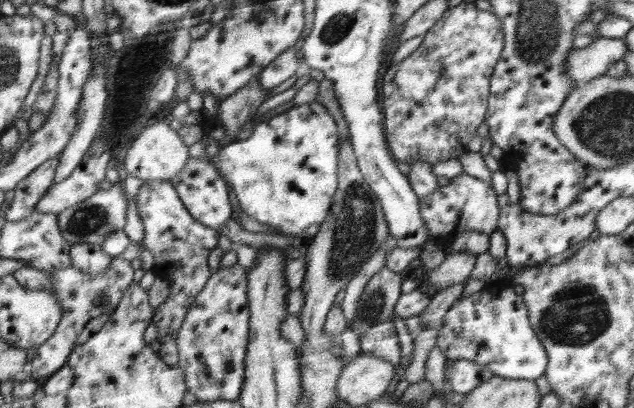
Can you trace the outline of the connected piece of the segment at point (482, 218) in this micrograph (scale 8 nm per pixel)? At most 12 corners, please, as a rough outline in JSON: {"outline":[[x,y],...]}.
{"outline":[[463,172],[420,199],[432,241],[490,235],[502,210],[491,183]]}

